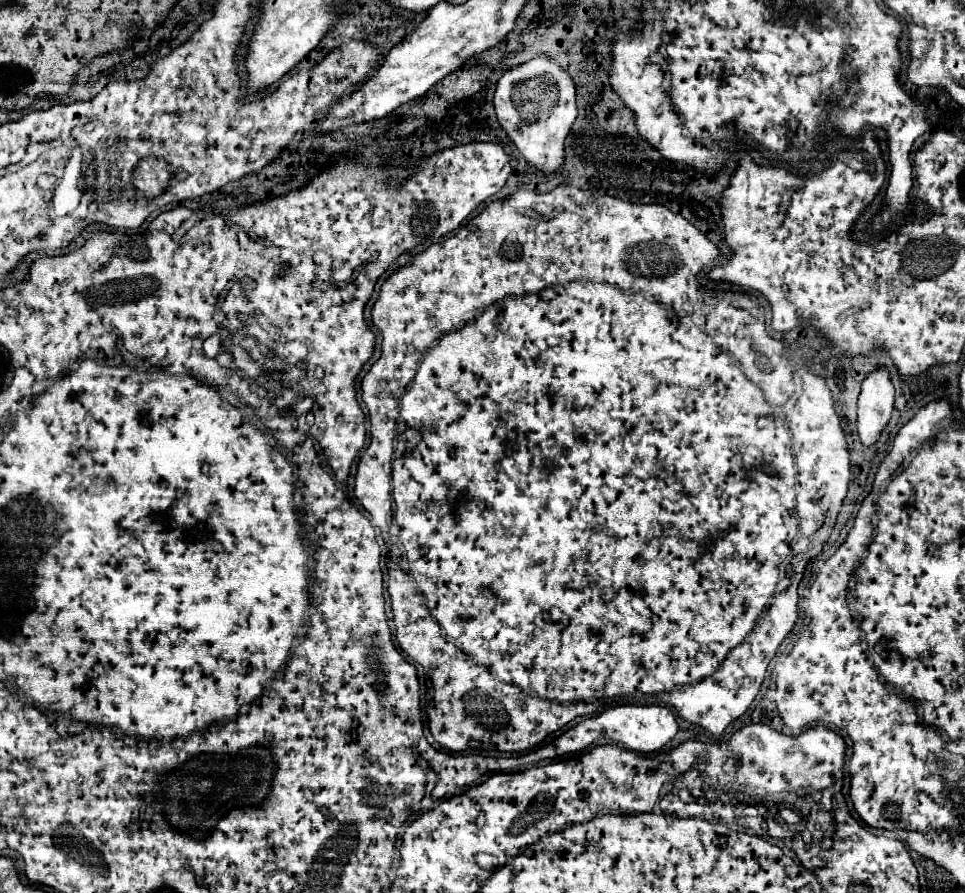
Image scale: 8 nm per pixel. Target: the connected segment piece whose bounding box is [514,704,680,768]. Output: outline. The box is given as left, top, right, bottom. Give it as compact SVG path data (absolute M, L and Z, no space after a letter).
M620 704L611 706L608 710L604 710L598 718L589 718L580 722L578 726L570 728L563 732L552 744L542 746L534 752L528 752L520 758L514 760L514 768L524 768L528 764L536 764L540 760L550 760L564 754L581 752L584 748L588 748L590 744L596 744L600 740L608 740L614 744L620 744L626 750L634 750L640 754L652 754L664 748L664 744L668 744L676 734L678 734L678 722L672 714L670 708L660 705L635 705Z

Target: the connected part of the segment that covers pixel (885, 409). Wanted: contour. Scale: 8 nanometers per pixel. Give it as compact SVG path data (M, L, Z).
M878 366L862 382L858 398L858 434L864 446L872 446L894 410L894 386L890 370Z

